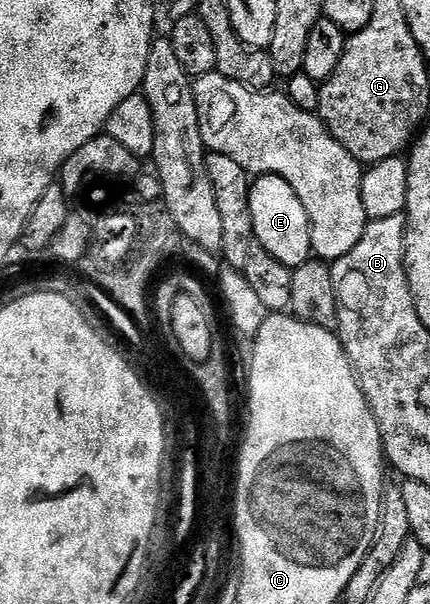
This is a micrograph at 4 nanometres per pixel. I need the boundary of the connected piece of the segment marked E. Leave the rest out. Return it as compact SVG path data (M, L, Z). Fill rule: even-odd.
M261 175L253 182L250 189L250 217L254 217L257 244L264 247L270 257L282 261L282 265L295 269L313 258L312 230L306 209L302 209L298 193L294 193L294 189L290 189L282 177Z

